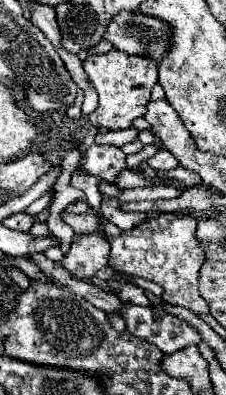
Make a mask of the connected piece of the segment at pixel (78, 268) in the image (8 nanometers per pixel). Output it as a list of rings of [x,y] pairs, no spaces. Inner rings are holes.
[[[103,230],[93,236],[75,236],[73,246],[59,262],[75,280],[91,282],[91,278],[107,266],[109,248],[103,242]]]

